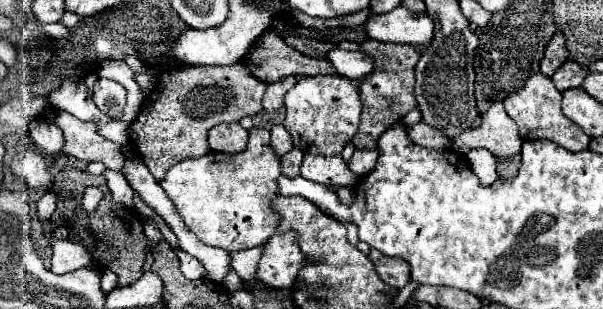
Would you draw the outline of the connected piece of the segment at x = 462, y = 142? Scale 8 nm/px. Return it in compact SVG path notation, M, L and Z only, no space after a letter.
M502 102L492 104L488 108L488 112L482 114L480 126L468 128L466 132L462 132L460 136L454 138L454 148L458 152L462 152L462 154L466 154L470 148L486 148L486 150L490 150L498 158L512 158L512 156L516 156L520 152L520 146L522 146L522 138L516 132L516 122L506 114Z

